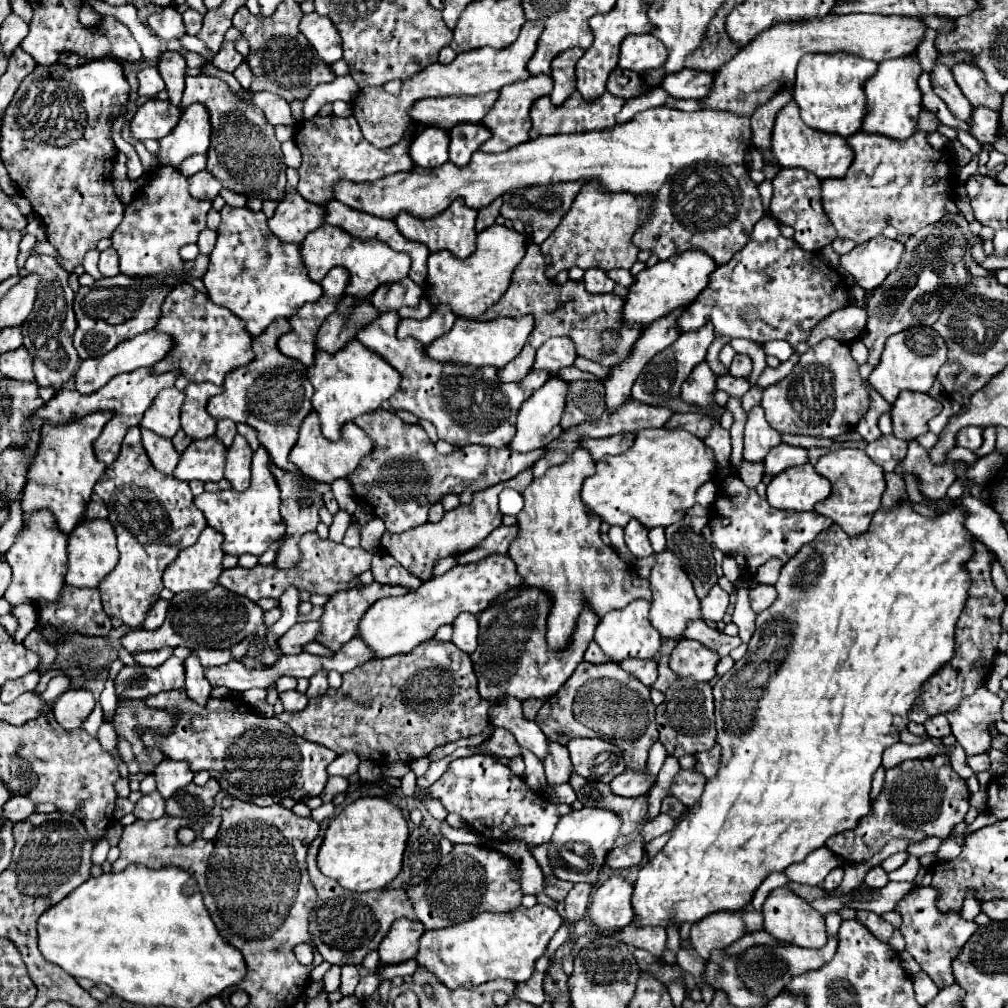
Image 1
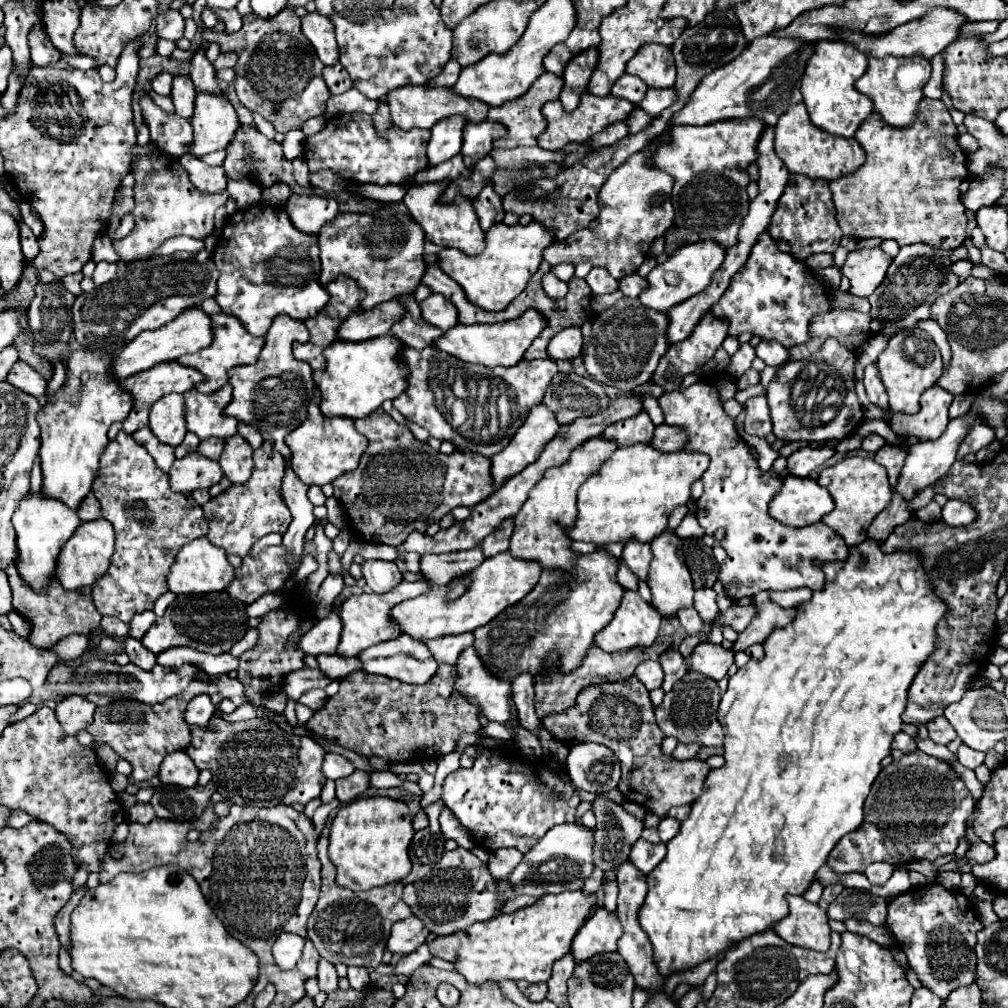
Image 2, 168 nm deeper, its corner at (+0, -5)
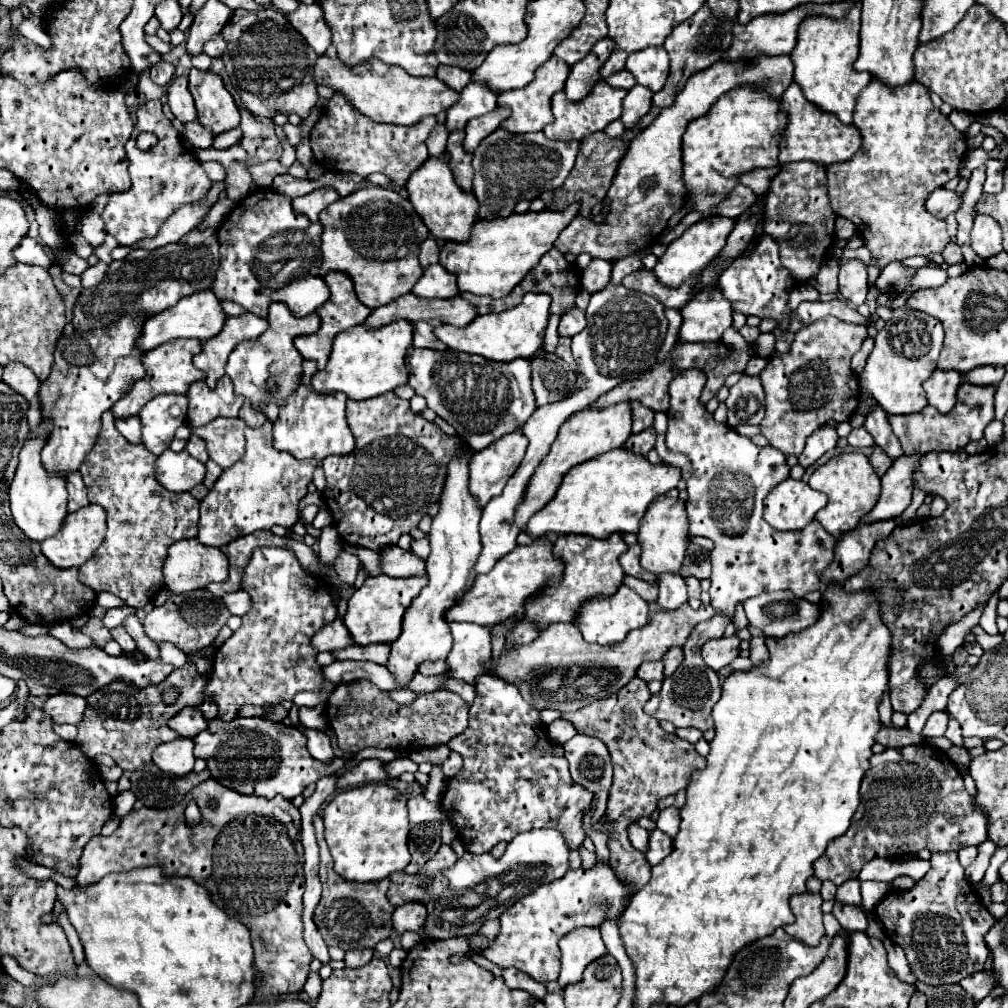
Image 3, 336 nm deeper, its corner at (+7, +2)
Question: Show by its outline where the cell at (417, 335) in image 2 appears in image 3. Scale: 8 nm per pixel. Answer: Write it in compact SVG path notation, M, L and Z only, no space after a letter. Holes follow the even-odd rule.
M422 320L414 324L414 348L434 348L434 350L446 350L446 346L434 336L436 322Z

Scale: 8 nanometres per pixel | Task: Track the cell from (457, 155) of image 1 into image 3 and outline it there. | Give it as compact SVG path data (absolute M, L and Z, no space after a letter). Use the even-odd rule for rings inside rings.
M496 108L494 112L490 114L484 114L484 116L478 116L474 120L470 120L466 124L466 138L464 138L464 150L466 152L474 152L480 144L480 140L484 140L488 134L492 134L496 128L500 128L500 124L510 116L510 110L506 108Z

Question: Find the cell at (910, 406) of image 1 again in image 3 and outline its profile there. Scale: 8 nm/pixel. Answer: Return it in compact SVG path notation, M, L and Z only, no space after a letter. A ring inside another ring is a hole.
M936 370L924 382L928 404L934 406L940 414L950 412L950 408L954 406L954 400L956 400L958 386L960 386L960 374L958 372L942 372L942 370Z

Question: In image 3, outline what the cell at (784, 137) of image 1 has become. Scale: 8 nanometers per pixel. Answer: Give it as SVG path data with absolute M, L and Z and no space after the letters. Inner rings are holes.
M792 84L782 94L780 108L786 110L786 116L788 116L786 128L784 128L782 138L780 138L780 156L778 156L780 164L808 160L808 162L814 162L820 166L830 166L836 162L850 160L860 150L860 144L862 144L860 132L852 124L846 126L836 116L830 116L828 112L814 108L814 104L804 100L798 84Z

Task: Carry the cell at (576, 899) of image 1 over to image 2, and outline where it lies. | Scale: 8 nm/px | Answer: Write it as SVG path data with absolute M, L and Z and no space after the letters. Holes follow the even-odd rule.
M595 869L593 875L589 875L589 879L585 879L583 891L585 893L597 893L601 887L603 887L603 871L601 869Z

